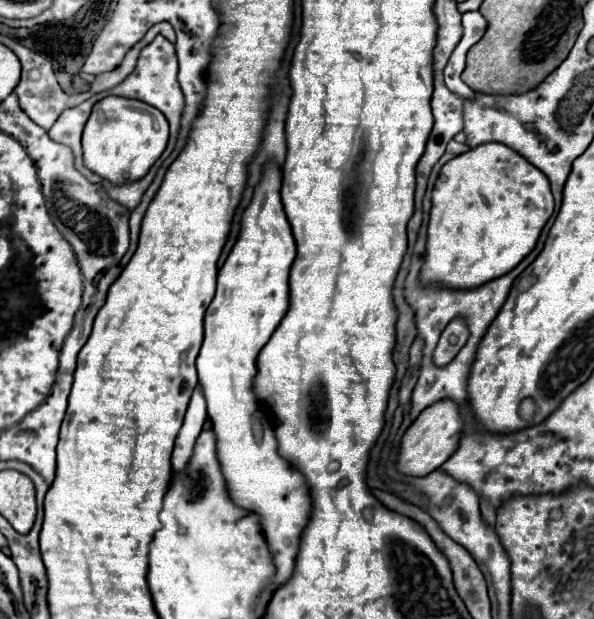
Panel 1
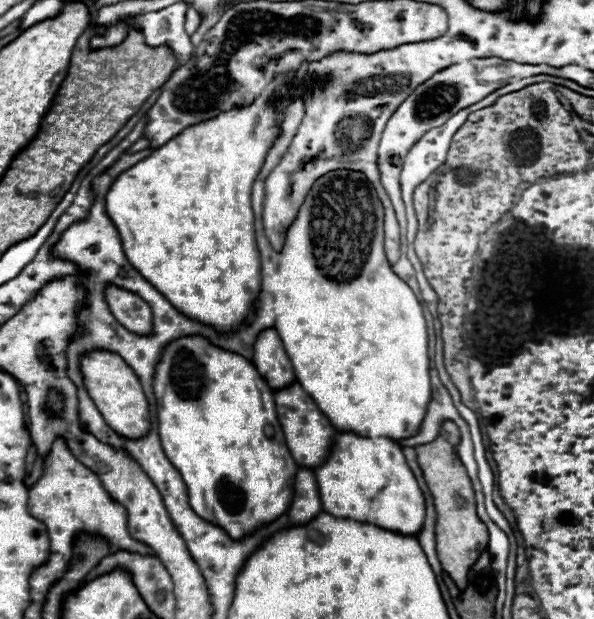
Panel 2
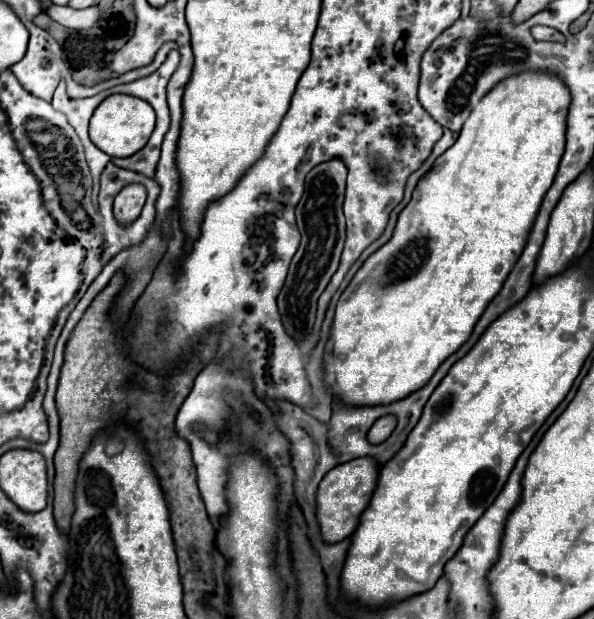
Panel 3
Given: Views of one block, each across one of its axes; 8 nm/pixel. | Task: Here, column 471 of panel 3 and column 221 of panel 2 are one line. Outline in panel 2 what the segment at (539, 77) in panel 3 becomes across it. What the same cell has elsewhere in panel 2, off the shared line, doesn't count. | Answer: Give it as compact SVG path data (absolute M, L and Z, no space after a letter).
M274 100L270 102L254 102L250 108L244 110L234 110L232 114L220 114L214 120L190 126L188 130L184 130L180 136L172 138L170 142L166 142L164 146L156 148L148 158L144 158L142 162L138 162L136 166L128 168L126 172L122 172L110 192L106 194L106 212L112 218L112 222L116 222L116 228L120 230L122 242L124 242L124 254L128 254L128 260L132 262L132 266L136 266L136 270L140 270L140 274L144 274L144 278L148 278L148 282L152 282L152 286L156 286L156 290L160 290L164 294L164 298L168 298L168 302L172 302L172 306L176 306L176 310L180 310L180 314L184 314L186 318L194 318L196 322L202 322L206 326L212 326L214 330L218 330L220 334L230 334L236 332L244 322L252 322L256 318L256 300L262 288L262 264L260 264L260 250L256 246L256 238L254 238L254 212L250 206L250 188L254 184L254 178L258 176L266 152L272 146L276 134L278 134L278 120L274 114Z

